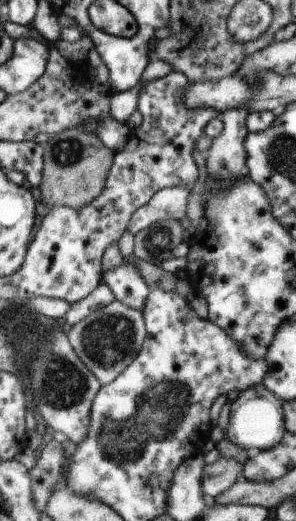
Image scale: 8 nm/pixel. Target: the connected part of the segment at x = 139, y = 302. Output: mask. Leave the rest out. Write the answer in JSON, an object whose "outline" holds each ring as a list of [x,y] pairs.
{"outline":[[[130,260],[102,272],[101,283],[110,287],[115,301],[133,310],[142,311],[146,305],[148,286]]]}

